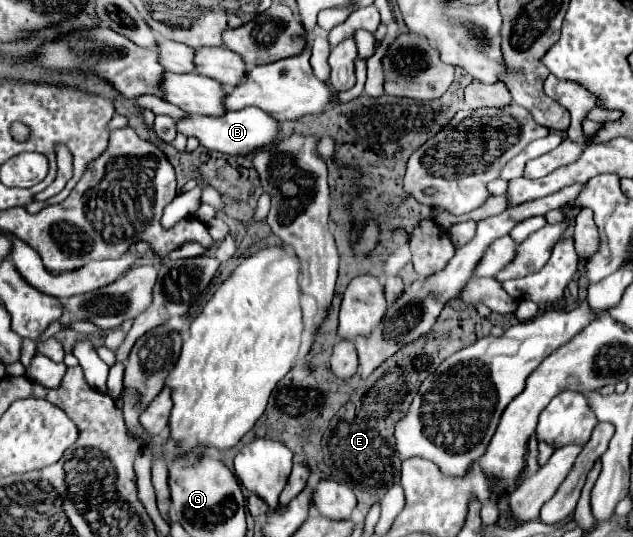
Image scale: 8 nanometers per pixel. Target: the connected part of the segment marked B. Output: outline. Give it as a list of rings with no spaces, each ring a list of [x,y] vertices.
[[[243,108],[237,112],[225,112],[223,116],[185,116],[175,122],[175,128],[179,134],[187,138],[197,138],[201,146],[209,150],[217,150],[223,154],[251,154],[257,148],[263,148],[267,144],[273,144],[279,136],[279,122],[261,112],[259,108]]]

